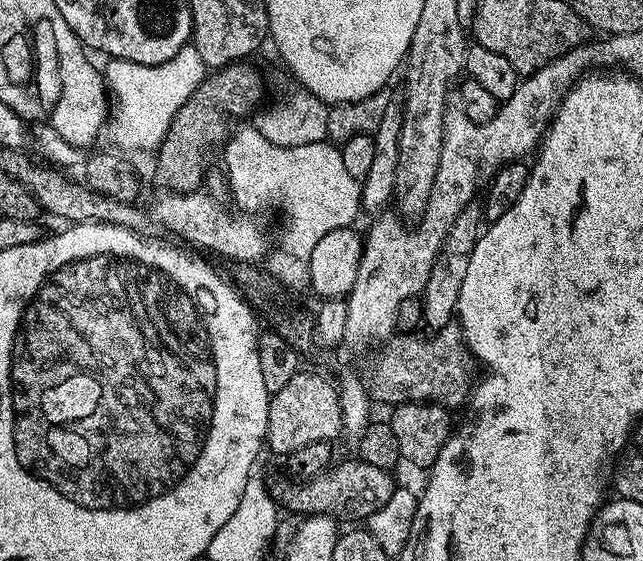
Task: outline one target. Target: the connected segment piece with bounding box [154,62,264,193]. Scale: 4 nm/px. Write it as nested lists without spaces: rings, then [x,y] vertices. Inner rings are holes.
[[[252,62],[227,64],[225,68],[209,71],[204,80],[186,98],[176,116],[170,122],[164,141],[155,149],[156,180],[161,189],[169,192],[194,192],[204,180],[204,167],[208,155],[219,149],[229,139],[227,116],[248,116],[260,104],[264,96],[264,80]]]

